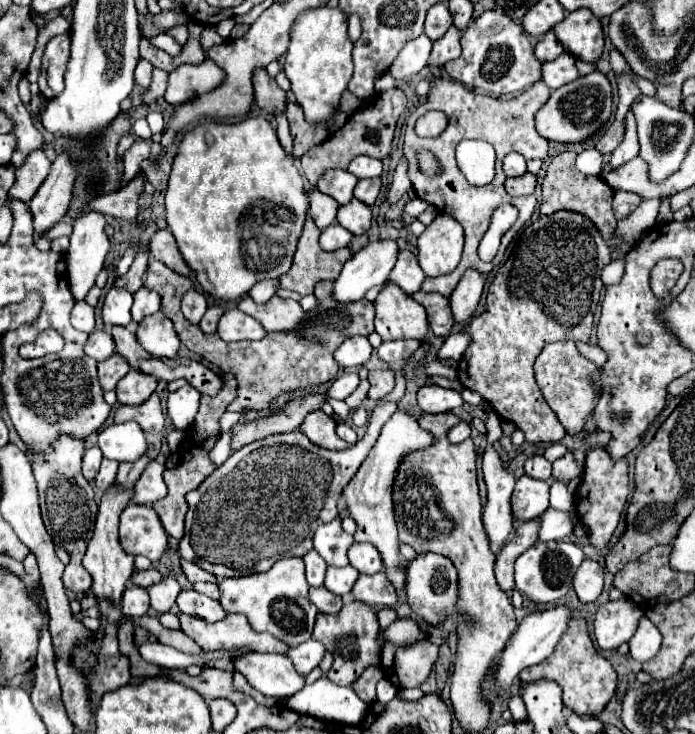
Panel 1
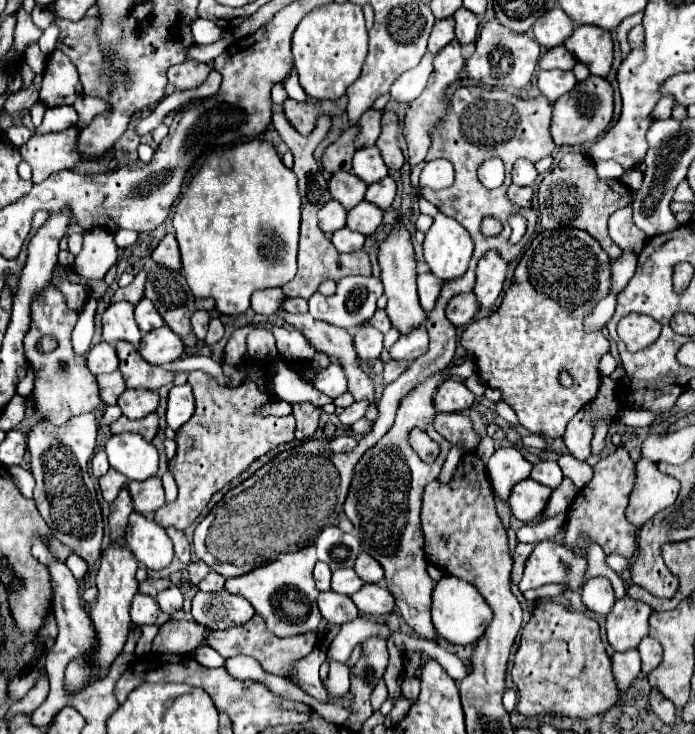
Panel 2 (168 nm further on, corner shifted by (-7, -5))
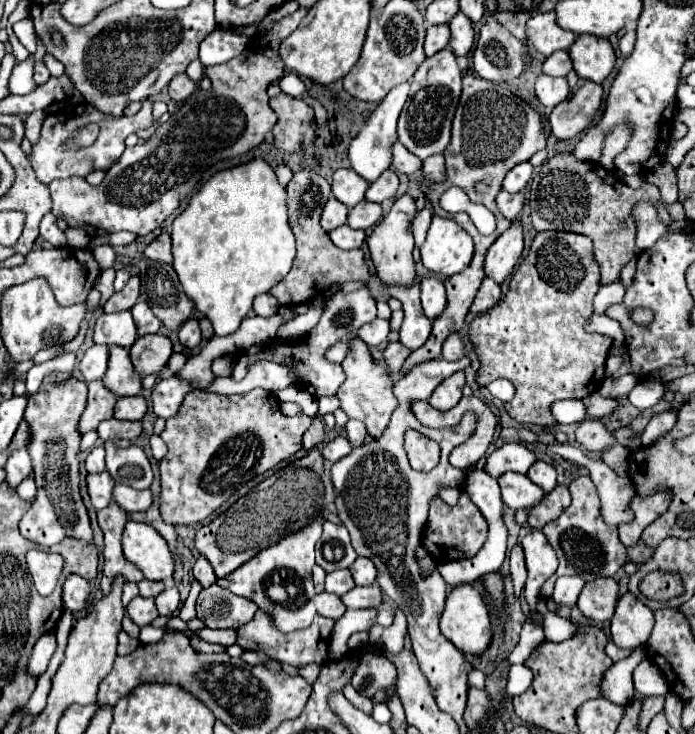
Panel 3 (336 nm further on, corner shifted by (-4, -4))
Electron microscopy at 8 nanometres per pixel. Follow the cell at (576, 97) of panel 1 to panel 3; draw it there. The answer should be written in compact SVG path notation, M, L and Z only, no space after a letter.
M580 80L570 92L568 100L564 100L550 112L548 120L552 126L552 134L560 140L568 140L588 128L600 108L602 94L604 92L600 84Z

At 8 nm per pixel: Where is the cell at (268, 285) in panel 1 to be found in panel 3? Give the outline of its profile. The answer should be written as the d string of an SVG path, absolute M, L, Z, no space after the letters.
M268 292L266 294L258 294L254 298L254 312L258 316L272 316L272 314L278 312L278 308L280 308L278 300L272 294L268 294Z

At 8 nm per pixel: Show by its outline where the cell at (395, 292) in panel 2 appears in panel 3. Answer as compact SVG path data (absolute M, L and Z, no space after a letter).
M410 194L400 196L394 206L390 208L390 212L382 218L382 222L374 228L374 232L366 238L374 266L378 276L382 278L384 284L402 284L402 286L410 286L412 278L416 278L414 272L414 260L412 260L412 248L414 248L414 236L412 236L412 220L416 216L416 202Z

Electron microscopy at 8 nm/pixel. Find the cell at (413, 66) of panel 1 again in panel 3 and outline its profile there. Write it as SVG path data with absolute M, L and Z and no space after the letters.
M404 82L404 84L396 86L394 90L390 90L388 96L376 106L372 116L362 124L360 132L356 134L356 138L352 140L352 144L348 148L348 158L350 158L352 170L356 170L368 182L374 182L392 164L392 146L398 142L398 138L396 138L396 122L398 122L402 106L404 106L404 102L408 98L408 90L410 90L408 82Z

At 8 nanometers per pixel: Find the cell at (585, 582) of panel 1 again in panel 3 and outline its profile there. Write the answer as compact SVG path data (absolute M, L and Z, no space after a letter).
M596 578L596 580L584 584L580 598L578 598L578 608L588 620L606 622L614 614L616 600L618 600L616 580Z

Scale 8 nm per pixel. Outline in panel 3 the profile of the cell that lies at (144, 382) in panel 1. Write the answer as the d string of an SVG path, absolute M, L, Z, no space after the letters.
M142 396L118 398L116 408L114 408L114 418L118 420L128 420L128 418L142 420L144 414L146 414L146 400Z

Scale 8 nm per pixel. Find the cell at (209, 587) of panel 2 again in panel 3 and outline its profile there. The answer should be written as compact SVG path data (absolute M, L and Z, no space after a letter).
M200 556L200 558L196 560L196 564L194 564L194 578L198 578L198 580L202 582L202 586L204 586L204 588L208 588L208 586L216 584L214 570L212 570L210 562L208 562L204 556Z

